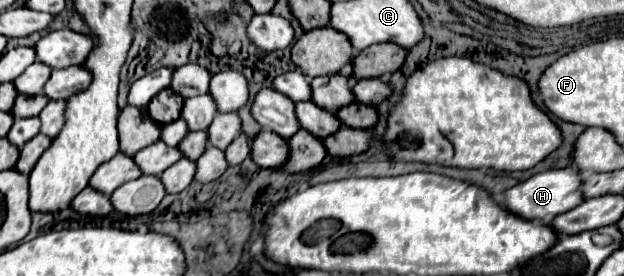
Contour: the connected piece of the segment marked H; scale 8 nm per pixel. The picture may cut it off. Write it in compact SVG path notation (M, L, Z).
M562 168L562 170L548 170L548 172L540 172L530 176L528 180L508 188L504 192L504 198L498 202L500 206L504 206L508 212L524 218L524 220L536 220L536 222L546 222L562 212L572 210L574 206L578 206L582 202L582 194L580 194L580 174L574 168Z

